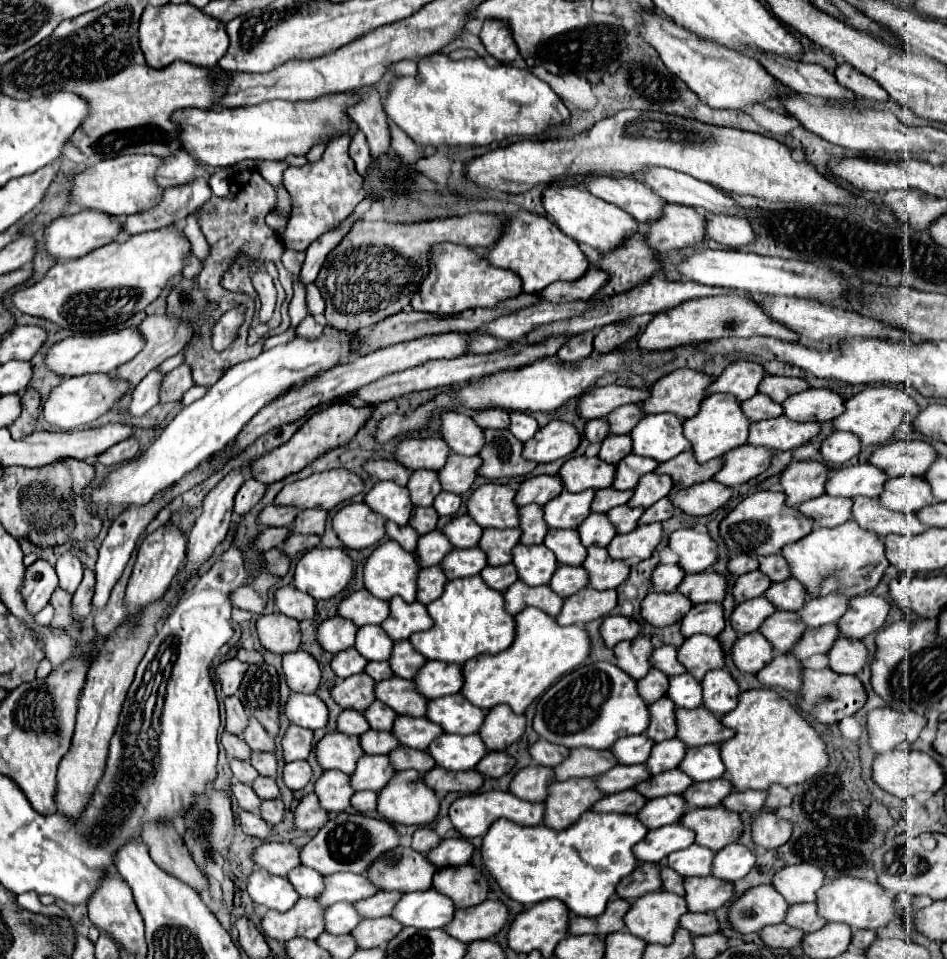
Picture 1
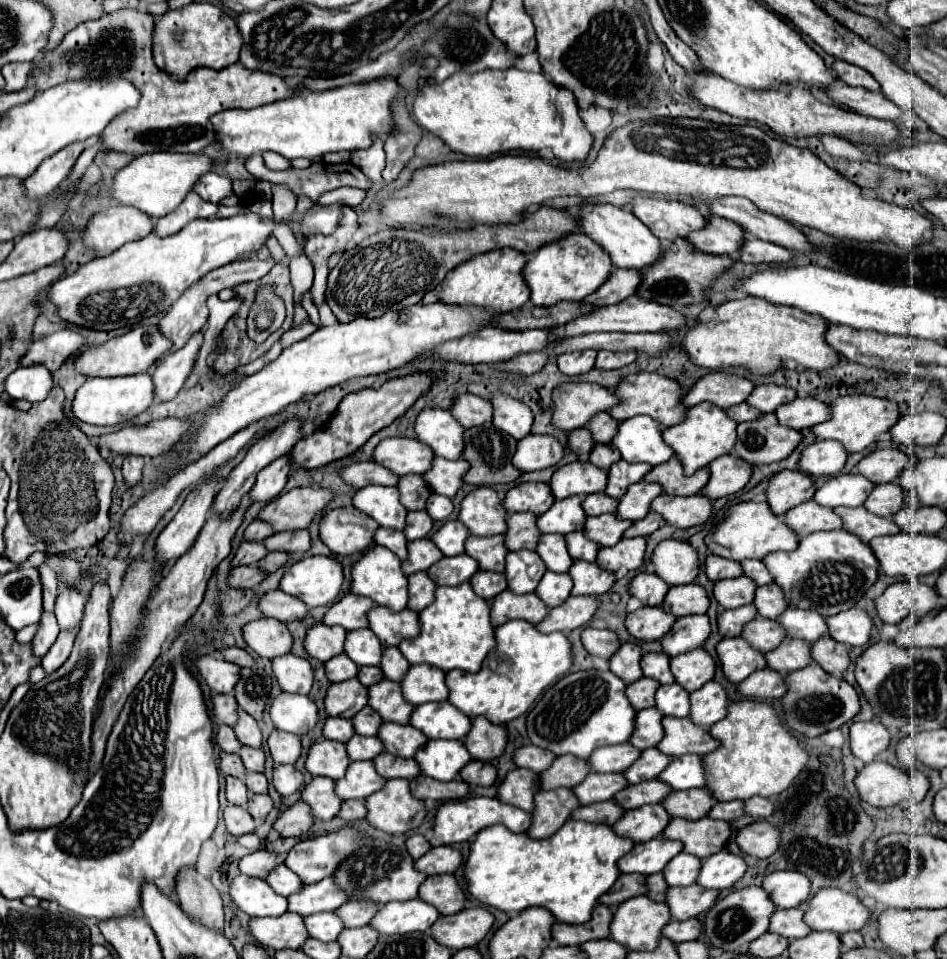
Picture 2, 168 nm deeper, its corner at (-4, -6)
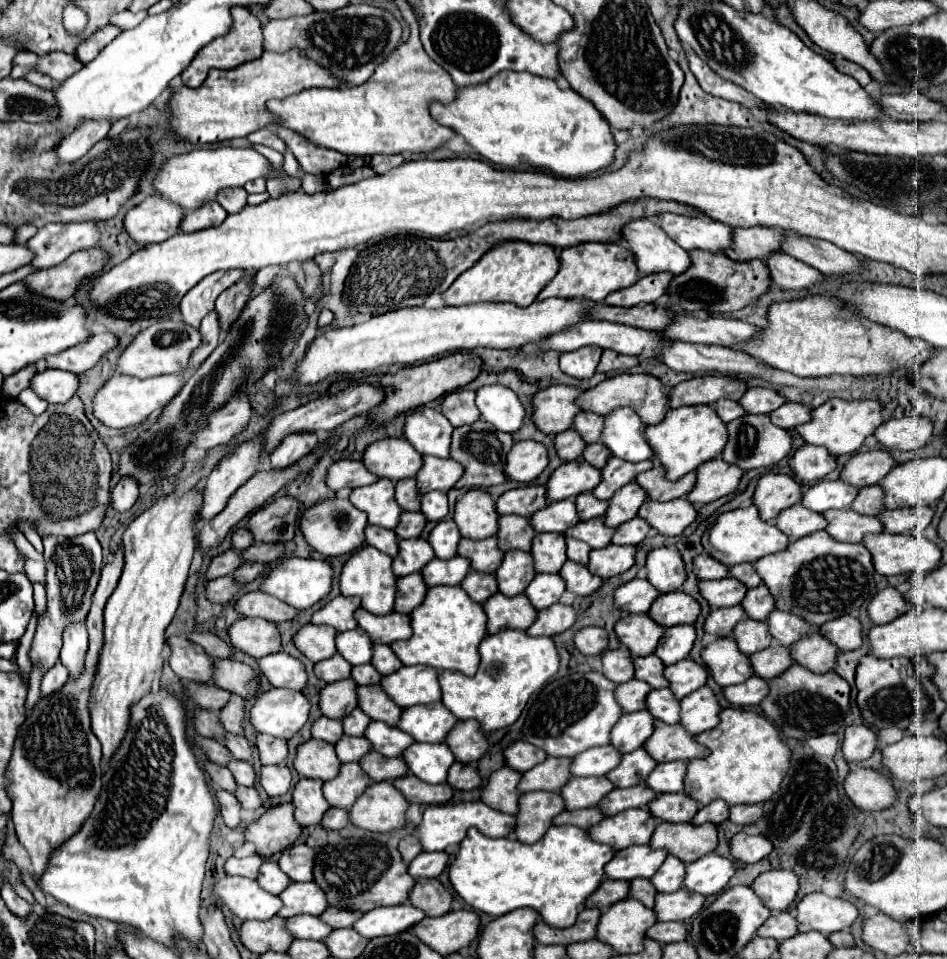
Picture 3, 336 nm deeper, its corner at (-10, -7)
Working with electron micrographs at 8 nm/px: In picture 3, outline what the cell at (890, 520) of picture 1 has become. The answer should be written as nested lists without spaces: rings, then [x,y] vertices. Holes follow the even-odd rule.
[[[830,509],[824,513],[828,519],[826,531],[836,541],[848,541],[848,543],[860,543],[864,535],[868,533],[882,533],[884,525],[878,517],[866,517],[852,509]]]

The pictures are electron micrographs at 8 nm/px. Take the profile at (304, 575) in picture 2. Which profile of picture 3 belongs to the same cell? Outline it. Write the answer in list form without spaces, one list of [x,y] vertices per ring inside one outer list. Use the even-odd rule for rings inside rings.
[[[290,557],[290,559],[282,559],[282,563],[278,567],[274,567],[264,583],[262,583],[262,591],[276,595],[278,599],[282,599],[284,603],[296,607],[296,609],[308,609],[314,603],[326,599],[332,591],[332,581],[334,581],[334,573],[328,561],[324,559],[300,559],[300,557]]]

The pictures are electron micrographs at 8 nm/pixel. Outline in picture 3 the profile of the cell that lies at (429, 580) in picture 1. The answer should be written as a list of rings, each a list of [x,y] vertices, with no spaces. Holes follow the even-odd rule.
[[[412,573],[412,575],[400,577],[394,611],[410,615],[410,611],[420,607],[420,603],[426,599],[426,593],[428,593],[428,585],[424,583],[422,573]]]

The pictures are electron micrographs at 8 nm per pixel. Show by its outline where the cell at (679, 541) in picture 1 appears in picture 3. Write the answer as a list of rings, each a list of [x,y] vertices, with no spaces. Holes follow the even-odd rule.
[[[660,547],[648,553],[648,581],[660,591],[678,591],[686,581],[686,563],[676,547]]]

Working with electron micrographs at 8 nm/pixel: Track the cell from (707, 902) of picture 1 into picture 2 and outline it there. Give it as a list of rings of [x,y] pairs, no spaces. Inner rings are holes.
[[[692,884],[684,888],[668,888],[666,904],[674,920],[688,920],[704,914],[716,902],[716,896],[716,890],[702,890],[702,886]]]

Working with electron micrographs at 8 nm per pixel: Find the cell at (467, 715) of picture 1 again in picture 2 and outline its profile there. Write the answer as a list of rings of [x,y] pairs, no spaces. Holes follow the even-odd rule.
[[[428,702],[414,708],[410,726],[418,728],[426,738],[462,740],[470,730],[470,720],[450,706],[450,702]]]

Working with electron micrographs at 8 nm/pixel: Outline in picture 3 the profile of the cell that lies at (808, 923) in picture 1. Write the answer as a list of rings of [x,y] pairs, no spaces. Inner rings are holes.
[[[780,911],[780,913],[774,913],[760,929],[758,929],[758,935],[760,937],[772,937],[776,941],[784,941],[784,939],[790,939],[798,933],[798,927],[796,927],[796,917],[792,911]]]

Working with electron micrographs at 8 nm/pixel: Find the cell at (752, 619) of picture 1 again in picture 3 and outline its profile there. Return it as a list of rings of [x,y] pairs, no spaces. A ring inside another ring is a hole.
[[[740,605],[736,607],[726,607],[726,609],[712,609],[710,615],[706,617],[706,633],[714,637],[732,637],[732,631],[738,621],[746,617],[744,609]]]

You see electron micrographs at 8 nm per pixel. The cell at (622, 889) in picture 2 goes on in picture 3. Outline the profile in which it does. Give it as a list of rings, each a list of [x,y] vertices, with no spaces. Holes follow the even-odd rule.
[[[604,879],[594,895],[588,897],[586,907],[596,907],[596,909],[608,909],[610,905],[622,901],[628,897],[628,881],[612,881]]]

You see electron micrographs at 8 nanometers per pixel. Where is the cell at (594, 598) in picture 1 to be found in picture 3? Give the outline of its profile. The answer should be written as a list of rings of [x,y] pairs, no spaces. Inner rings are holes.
[[[554,603],[548,609],[538,611],[536,623],[528,629],[528,635],[538,637],[538,635],[558,635],[570,629],[578,621],[578,611],[572,605],[564,603]]]

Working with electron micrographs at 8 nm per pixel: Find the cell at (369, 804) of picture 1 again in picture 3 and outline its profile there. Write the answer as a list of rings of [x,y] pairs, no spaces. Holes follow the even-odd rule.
[[[330,809],[326,811],[324,819],[322,819],[322,827],[326,829],[344,829],[346,825],[350,825],[350,815],[348,815],[348,809]]]

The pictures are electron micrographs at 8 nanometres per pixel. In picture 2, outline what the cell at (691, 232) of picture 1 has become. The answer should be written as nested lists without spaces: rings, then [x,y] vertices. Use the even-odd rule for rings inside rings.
[[[714,216],[708,220],[708,226],[690,234],[688,240],[698,250],[708,254],[734,254],[740,250],[744,238],[746,238],[746,232],[740,224],[728,218]]]

